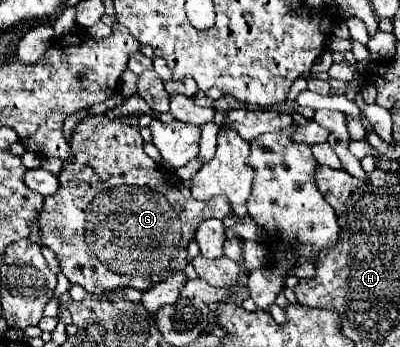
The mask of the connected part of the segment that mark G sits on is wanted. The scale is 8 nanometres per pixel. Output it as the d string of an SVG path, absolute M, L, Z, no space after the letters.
M97 115L97 117L87 117L83 119L73 133L73 141L71 141L71 161L63 161L63 171L59 173L59 191L51 197L47 197L43 211L39 213L39 223L41 223L41 235L43 235L43 245L49 247L51 251L55 251L61 271L67 275L71 285L81 285L87 293L93 295L101 295L113 287L133 287L137 291L147 291L151 289L155 283L169 279L175 271L183 271L185 265L189 263L187 259L187 243L191 239L195 239L195 231L199 229L199 223L203 223L205 219L223 219L231 215L231 205L227 203L227 199L223 199L221 195L209 201L197 201L193 199L191 191L187 187L183 187L183 181L167 171L165 167L161 167L157 161L153 161L145 151L143 151L143 139L139 135L139 117L119 117L115 121L109 121L105 115Z

